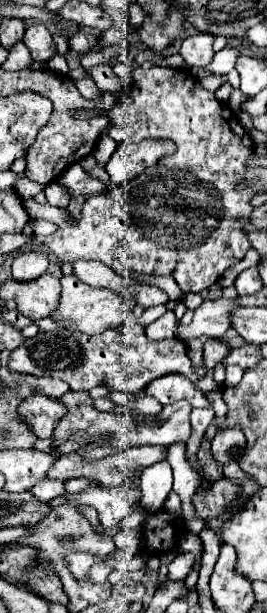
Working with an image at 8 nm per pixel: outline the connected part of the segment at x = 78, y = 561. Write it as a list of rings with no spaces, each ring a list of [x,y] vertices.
[[[72,553],[72,555],[68,555],[70,571],[72,571],[72,575],[76,575],[76,579],[86,581],[88,569],[90,569],[96,561],[100,561],[100,559],[104,559],[104,557],[92,557],[92,555],[88,555],[88,553]]]

